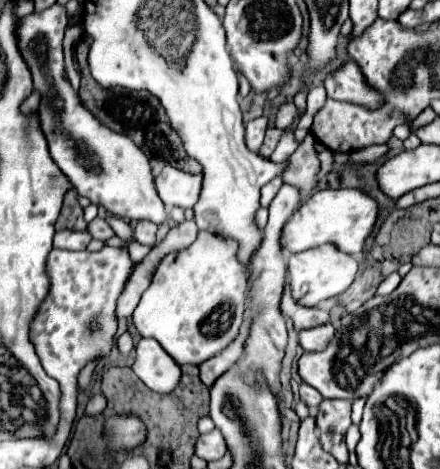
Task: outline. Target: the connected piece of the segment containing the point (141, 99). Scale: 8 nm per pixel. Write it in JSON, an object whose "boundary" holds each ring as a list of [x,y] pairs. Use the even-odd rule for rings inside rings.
{"boundary":[[[86,36],[76,46],[78,62],[80,62],[80,68],[82,68],[82,84],[80,84],[82,104],[90,112],[94,112],[94,116],[98,120],[102,120],[104,124],[108,124],[114,132],[130,136],[142,148],[142,152],[148,156],[150,164],[152,164],[152,174],[154,176],[158,176],[158,172],[164,168],[166,162],[170,166],[174,166],[174,168],[184,170],[184,172],[202,174],[202,166],[194,158],[186,156],[178,132],[174,132],[174,128],[170,126],[168,116],[166,116],[160,100],[154,94],[150,94],[150,92],[132,92],[132,90],[122,90],[122,88],[120,90],[104,90],[104,88],[100,88],[100,84],[90,76],[90,70],[88,70],[88,64],[86,64],[90,42],[92,40]]]}

